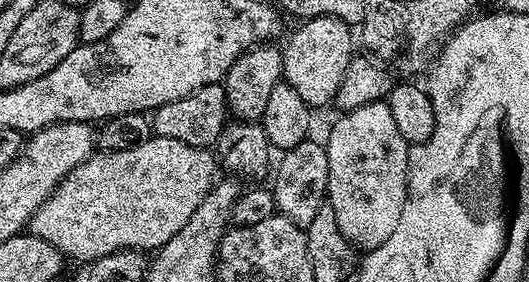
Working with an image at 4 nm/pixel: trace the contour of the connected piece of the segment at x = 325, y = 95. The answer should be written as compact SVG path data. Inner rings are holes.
M314 16L303 21L304 24L288 40L288 45L283 45L280 57L282 58L283 83L294 86L294 90L302 97L313 110L331 105L338 94L338 86L342 86L342 78L346 75L346 68L350 66L354 49L352 49L353 29L342 18L333 16Z

